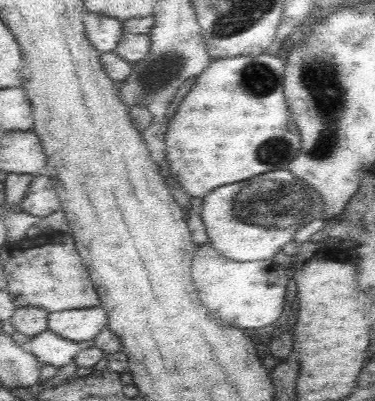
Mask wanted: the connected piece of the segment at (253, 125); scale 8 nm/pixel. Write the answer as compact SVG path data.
M274 49L255 56L210 60L170 118L165 137L166 158L180 187L190 197L203 198L221 185L246 181L274 169L288 169L288 163L300 153L301 141L300 130L290 117L282 93L284 72L285 64L274 54Z

